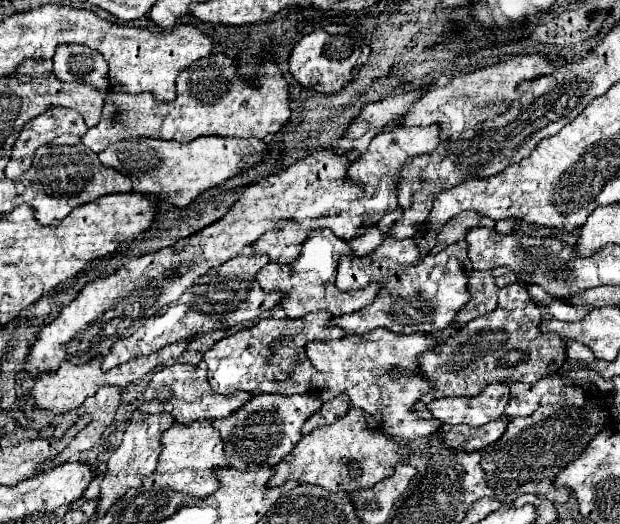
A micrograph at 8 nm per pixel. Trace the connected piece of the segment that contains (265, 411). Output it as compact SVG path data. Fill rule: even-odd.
M257 394L255 400L249 400L223 420L213 420L215 428L223 436L227 466L235 470L251 470L251 468L275 468L283 456L287 456L293 446L303 438L301 428L307 418L319 412L323 402L313 394L303 396L281 396L281 394Z

